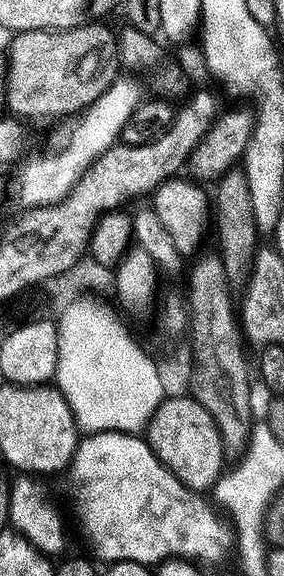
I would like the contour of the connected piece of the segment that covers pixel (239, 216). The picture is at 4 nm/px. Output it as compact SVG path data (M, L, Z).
M234 167L221 178L216 186L216 195L213 201L213 225L217 227L219 239L218 252L227 271L227 277L232 288L246 288L251 279L252 267L258 255L261 232L256 225L256 217L253 213L253 199L250 196L249 181L245 177L242 168Z

